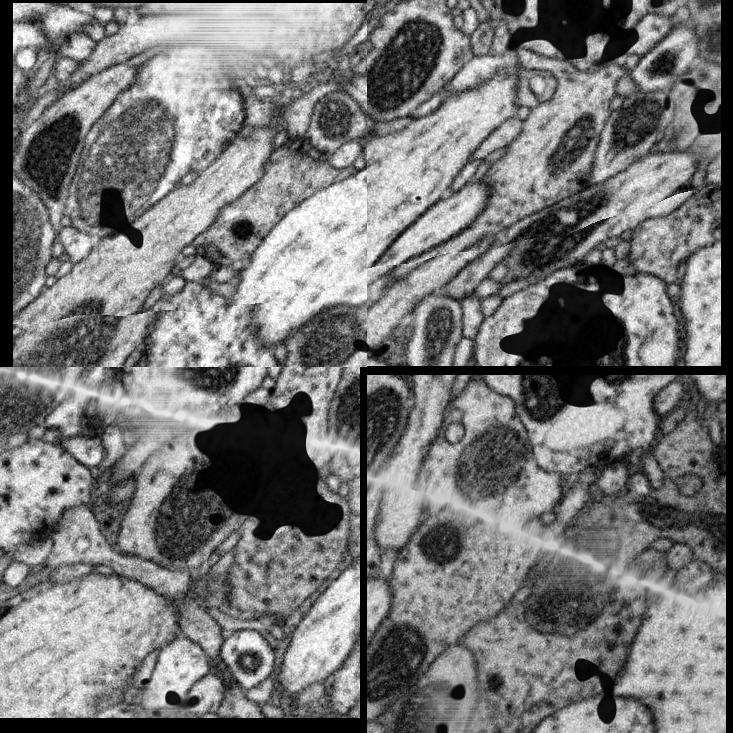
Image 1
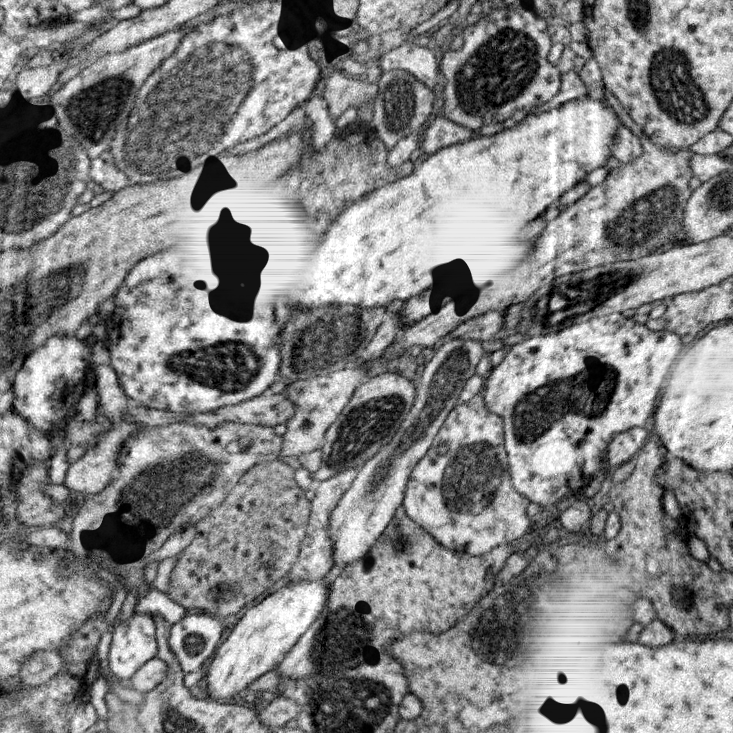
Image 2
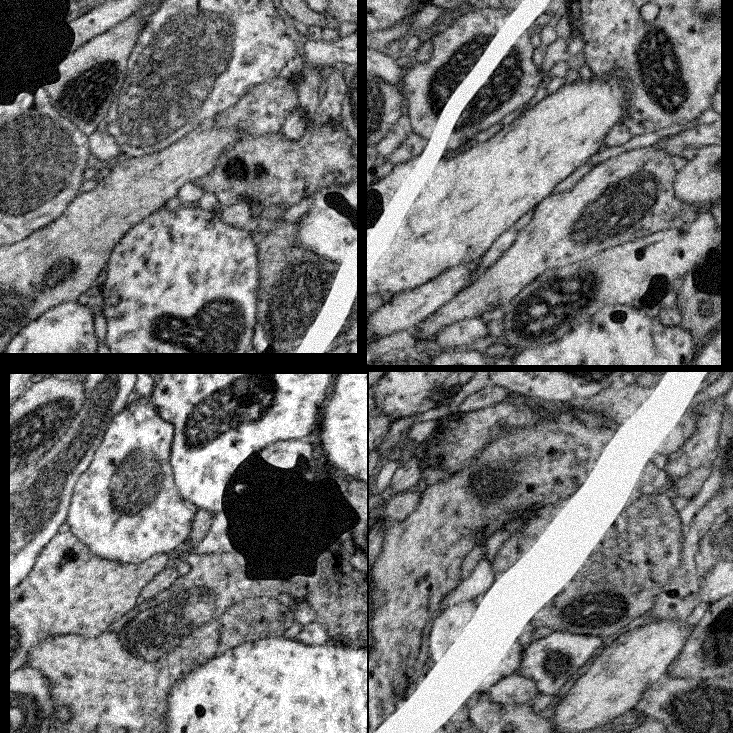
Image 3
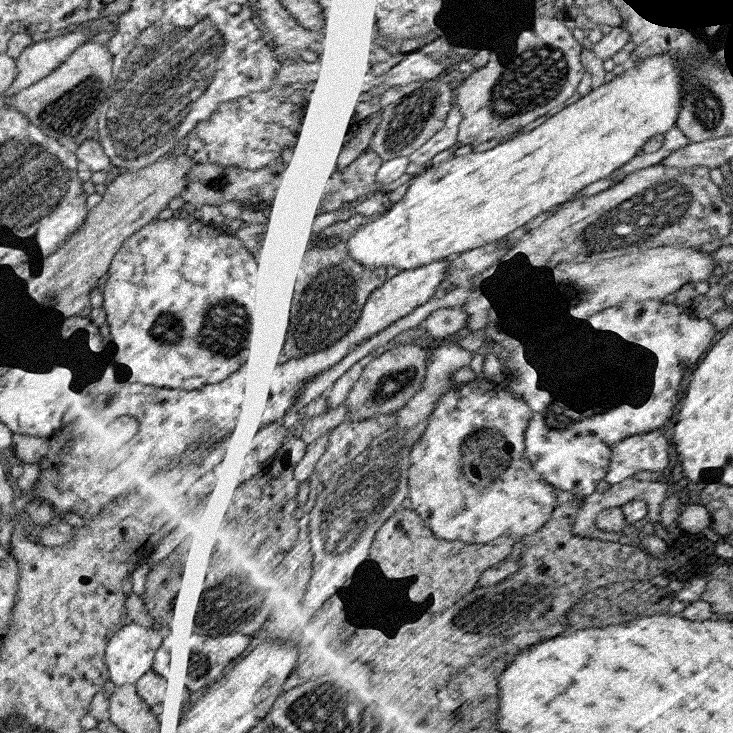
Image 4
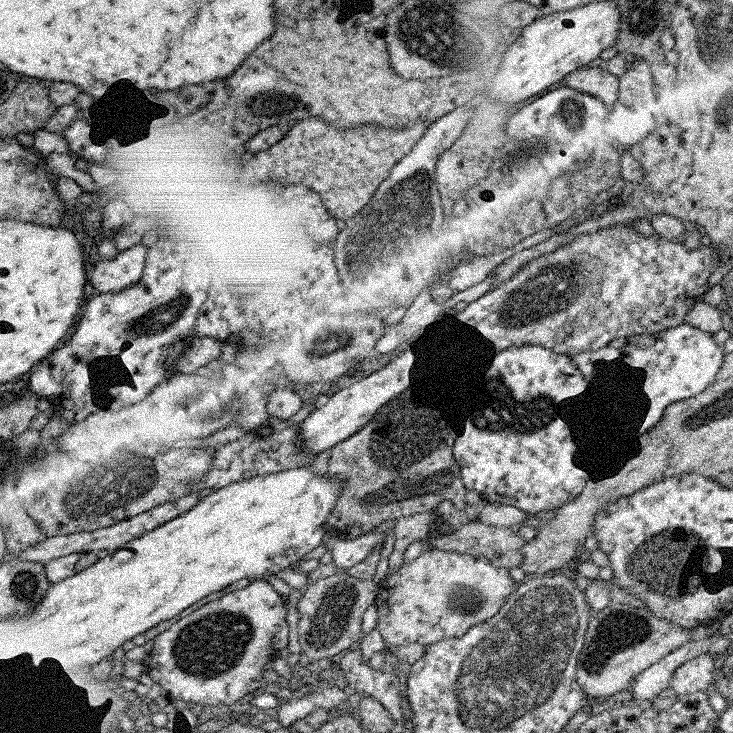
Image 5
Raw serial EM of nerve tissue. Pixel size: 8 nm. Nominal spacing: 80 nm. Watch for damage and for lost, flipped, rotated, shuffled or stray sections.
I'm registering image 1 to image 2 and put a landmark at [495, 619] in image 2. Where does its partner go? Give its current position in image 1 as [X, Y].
[548, 589]

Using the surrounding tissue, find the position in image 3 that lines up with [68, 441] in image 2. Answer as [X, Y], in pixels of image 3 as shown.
[432, 415]

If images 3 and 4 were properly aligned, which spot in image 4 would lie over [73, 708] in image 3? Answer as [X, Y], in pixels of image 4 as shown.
[408, 694]

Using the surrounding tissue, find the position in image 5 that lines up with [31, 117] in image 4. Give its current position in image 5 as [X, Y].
[658, 630]

